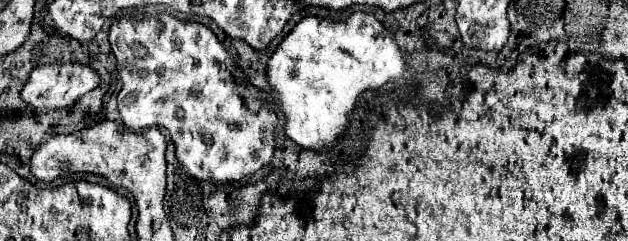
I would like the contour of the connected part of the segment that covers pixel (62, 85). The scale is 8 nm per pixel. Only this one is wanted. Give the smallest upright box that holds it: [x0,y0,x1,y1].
[22,62,100,110]

